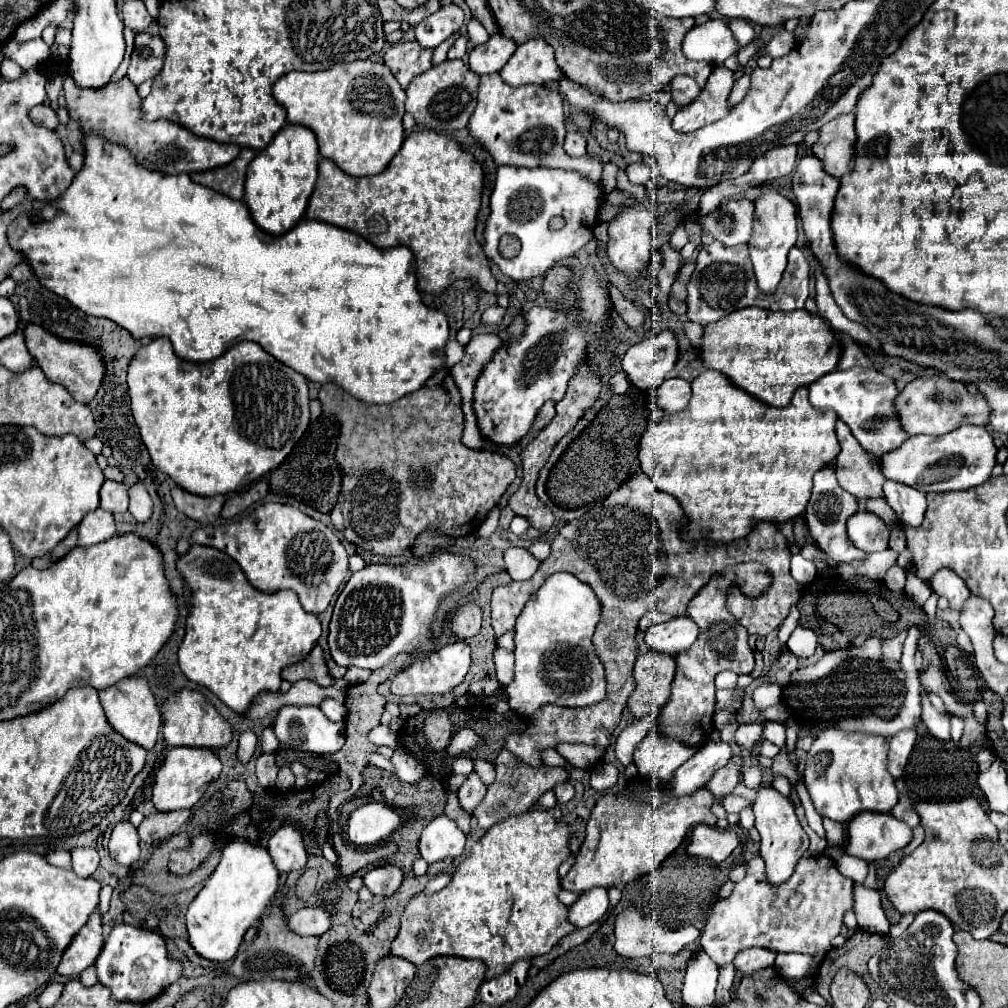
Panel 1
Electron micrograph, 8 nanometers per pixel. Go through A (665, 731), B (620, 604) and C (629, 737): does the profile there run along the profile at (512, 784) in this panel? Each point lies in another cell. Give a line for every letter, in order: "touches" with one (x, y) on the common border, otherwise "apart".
A: apart
B: touches (524, 762)
C: apart

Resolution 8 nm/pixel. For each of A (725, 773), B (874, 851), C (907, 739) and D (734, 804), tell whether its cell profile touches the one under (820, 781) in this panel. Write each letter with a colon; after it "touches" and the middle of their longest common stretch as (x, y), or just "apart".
A: apart
B: touches (866, 811)
C: touches (886, 762)
D: apart

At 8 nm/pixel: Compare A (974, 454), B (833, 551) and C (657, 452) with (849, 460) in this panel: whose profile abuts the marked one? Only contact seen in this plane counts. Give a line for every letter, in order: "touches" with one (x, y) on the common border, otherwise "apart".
A: touches (880, 469)
B: touches (841, 486)
C: touches (837, 441)

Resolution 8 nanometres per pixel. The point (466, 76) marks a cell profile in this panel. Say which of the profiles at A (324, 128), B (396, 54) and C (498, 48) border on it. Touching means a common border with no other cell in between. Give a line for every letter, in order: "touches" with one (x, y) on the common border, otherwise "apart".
A: touches (405, 99)
B: touches (418, 75)
C: touches (473, 71)

